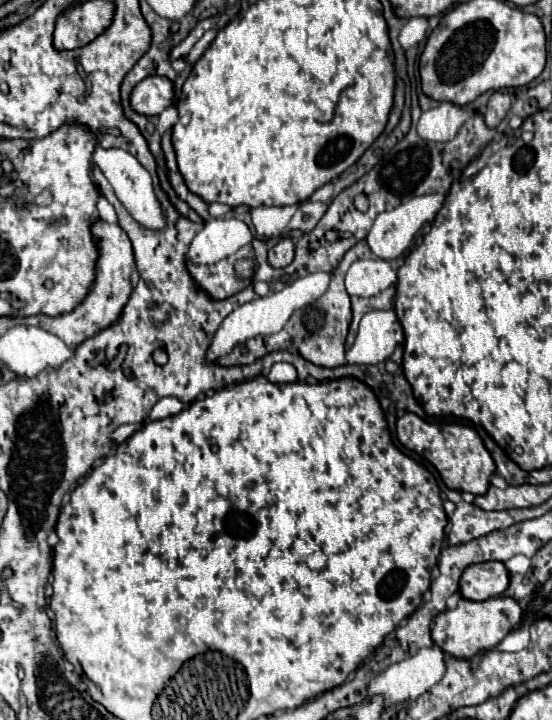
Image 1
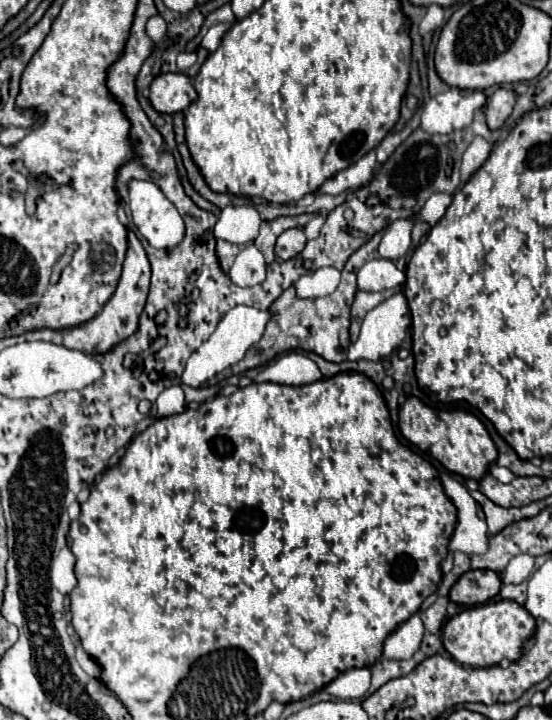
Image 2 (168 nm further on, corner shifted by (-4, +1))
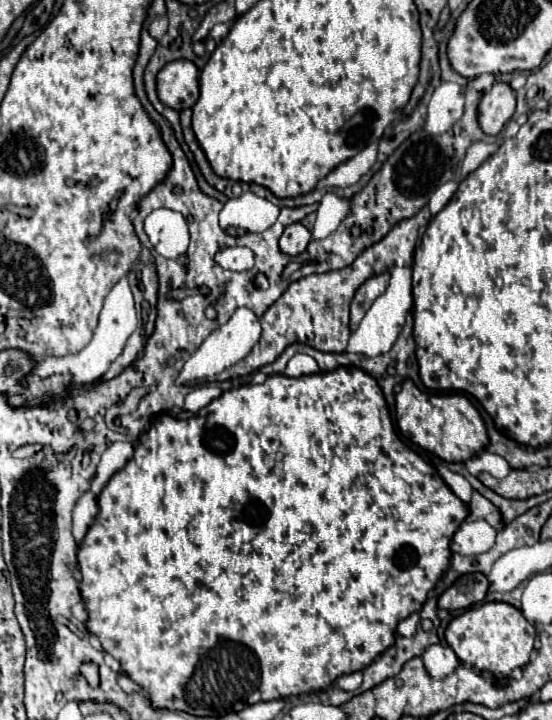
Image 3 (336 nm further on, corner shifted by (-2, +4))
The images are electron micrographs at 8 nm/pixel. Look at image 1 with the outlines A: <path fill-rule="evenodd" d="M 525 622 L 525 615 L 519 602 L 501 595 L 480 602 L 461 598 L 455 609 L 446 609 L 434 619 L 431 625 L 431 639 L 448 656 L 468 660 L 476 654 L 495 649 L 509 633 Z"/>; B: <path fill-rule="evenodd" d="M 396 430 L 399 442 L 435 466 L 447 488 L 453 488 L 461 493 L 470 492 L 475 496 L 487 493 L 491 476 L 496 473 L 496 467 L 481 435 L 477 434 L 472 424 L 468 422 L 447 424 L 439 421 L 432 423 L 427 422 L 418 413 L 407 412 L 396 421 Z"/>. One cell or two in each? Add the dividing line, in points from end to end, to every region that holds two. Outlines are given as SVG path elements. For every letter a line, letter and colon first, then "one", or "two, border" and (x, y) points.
A: one
B: one

